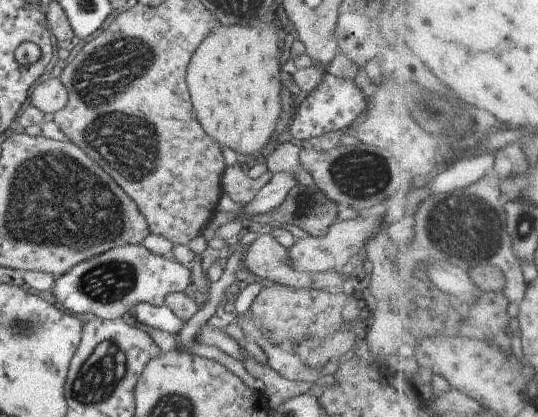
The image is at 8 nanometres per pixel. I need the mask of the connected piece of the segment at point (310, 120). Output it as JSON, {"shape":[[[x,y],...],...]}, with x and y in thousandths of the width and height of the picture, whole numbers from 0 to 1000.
{"shape":[[[610,173],[593,185],[582,216],[552,254],[545,254],[537,321],[558,338],[569,341],[580,329],[606,324],[613,314],[649,307],[651,295],[680,266],[680,237],[686,221],[671,216],[649,187],[625,185]]]}

